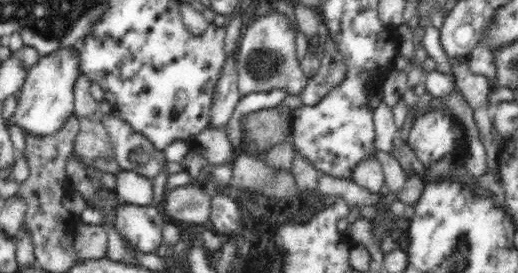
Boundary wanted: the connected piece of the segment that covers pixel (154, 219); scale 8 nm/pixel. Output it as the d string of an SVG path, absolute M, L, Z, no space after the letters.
M119 200L115 211L113 223L122 239L125 240L132 249L136 249L136 251L155 254L157 248L162 246L162 229L167 224L167 217L165 217L160 207L152 205L133 206Z

